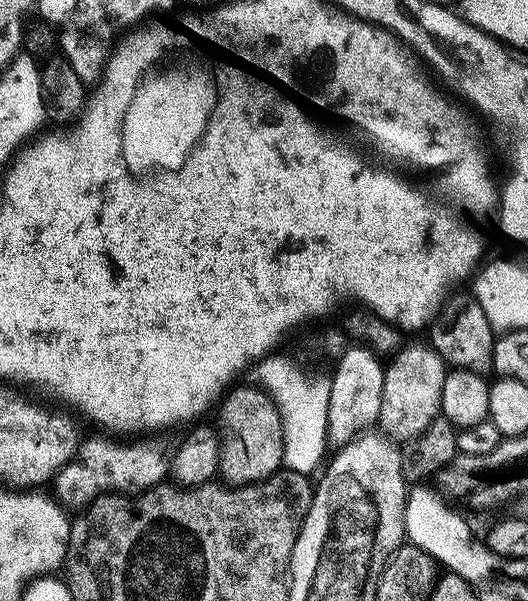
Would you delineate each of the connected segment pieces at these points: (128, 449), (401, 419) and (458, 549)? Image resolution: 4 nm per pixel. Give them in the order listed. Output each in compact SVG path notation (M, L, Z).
M123 439L88 440L81 443L78 452L80 457L67 464L57 474L54 481L55 497L66 506L80 504L87 506L97 496L105 494L135 494L148 488L155 488L165 483L170 472L170 456L156 440L132 440L123 444Z
M405 343L387 361L384 370L384 398L378 421L387 435L400 442L420 436L441 415L442 390L450 368L431 343Z
M420 482L408 489L408 501L404 503L404 534L407 543L420 548L427 552L429 557L435 561L437 565L445 564L447 571L452 574L470 574L478 564L489 556L493 551L488 547L483 539L475 540L472 537L472 528L435 492L434 489L428 488L427 483Z

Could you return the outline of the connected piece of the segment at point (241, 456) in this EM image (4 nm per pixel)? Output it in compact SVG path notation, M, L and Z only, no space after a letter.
M235 388L222 400L224 424L228 427L228 434L224 434L222 438L220 472L225 476L223 479L232 486L257 484L281 471L284 463L284 423L276 401L263 388Z

